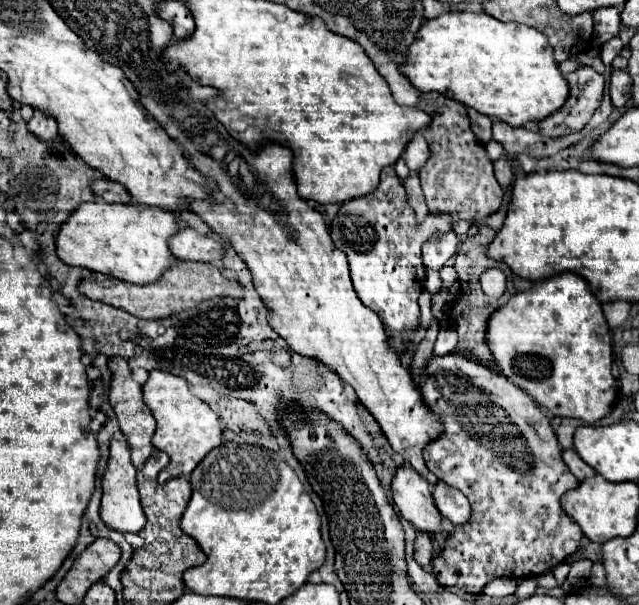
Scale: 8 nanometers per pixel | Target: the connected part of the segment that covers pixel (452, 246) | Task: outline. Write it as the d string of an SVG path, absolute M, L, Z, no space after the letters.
M449 232L437 240L431 240L423 246L423 264L431 270L441 270L449 258L457 254L459 238L455 232Z

